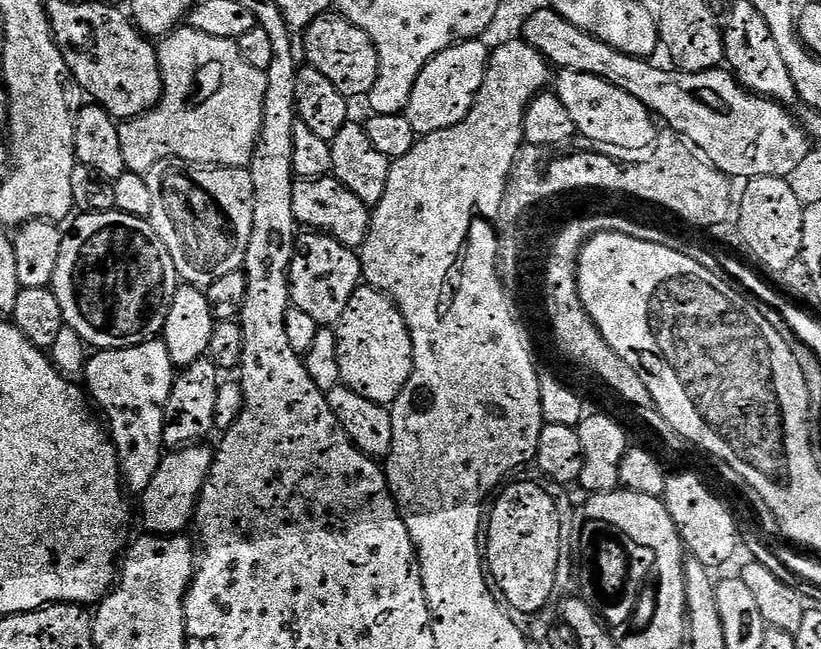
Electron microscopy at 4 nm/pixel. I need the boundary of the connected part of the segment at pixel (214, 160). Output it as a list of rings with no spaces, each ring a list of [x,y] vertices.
[[[181,26],[163,37],[158,44],[158,55],[164,83],[160,103],[152,111],[119,125],[122,157],[127,171],[147,174],[158,162],[171,159],[197,166],[248,168],[262,130],[268,81],[266,73],[254,70],[254,66],[242,58],[237,41],[210,38],[210,34],[202,34],[190,26]]]

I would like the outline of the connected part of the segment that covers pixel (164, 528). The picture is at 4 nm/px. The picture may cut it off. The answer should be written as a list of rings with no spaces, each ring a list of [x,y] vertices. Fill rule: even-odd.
[[[203,443],[190,444],[187,448],[169,451],[160,457],[158,474],[150,478],[150,486],[139,497],[138,516],[144,519],[149,533],[154,536],[178,536],[185,531],[184,527],[193,523],[196,515],[196,504],[204,489],[206,478],[212,469],[213,449]]]

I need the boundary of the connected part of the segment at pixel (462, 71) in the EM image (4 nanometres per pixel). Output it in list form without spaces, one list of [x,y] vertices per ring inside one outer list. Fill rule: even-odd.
[[[480,38],[464,40],[442,50],[425,66],[422,74],[418,74],[418,82],[414,84],[406,109],[406,117],[417,137],[450,130],[450,126],[458,126],[458,122],[462,122],[472,113],[476,95],[488,69],[490,48],[484,42]]]

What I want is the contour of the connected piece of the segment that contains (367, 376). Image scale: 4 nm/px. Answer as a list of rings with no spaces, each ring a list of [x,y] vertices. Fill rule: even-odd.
[[[361,286],[350,294],[342,318],[334,325],[338,370],[343,387],[353,388],[370,402],[391,406],[402,394],[414,366],[414,346],[402,314],[385,292]]]

